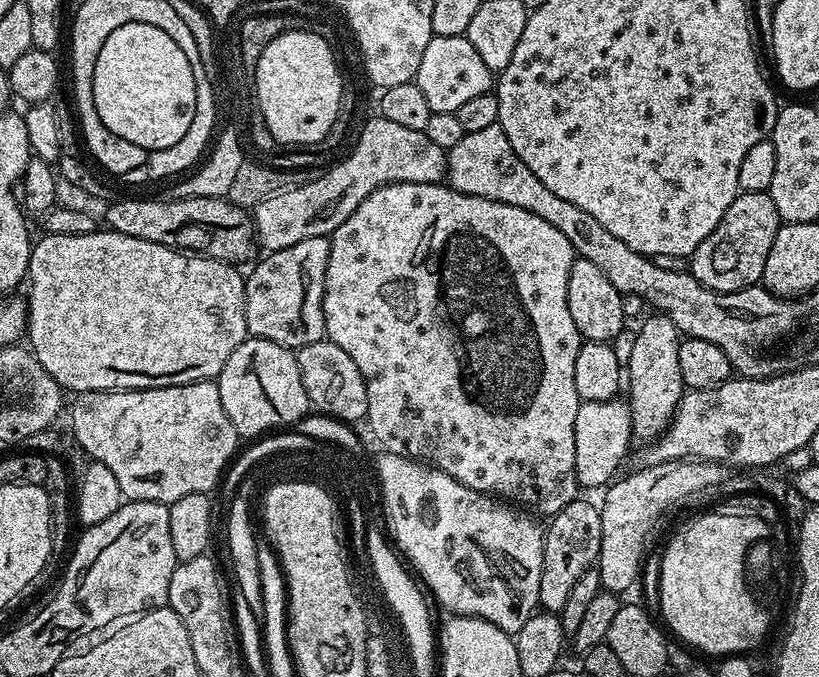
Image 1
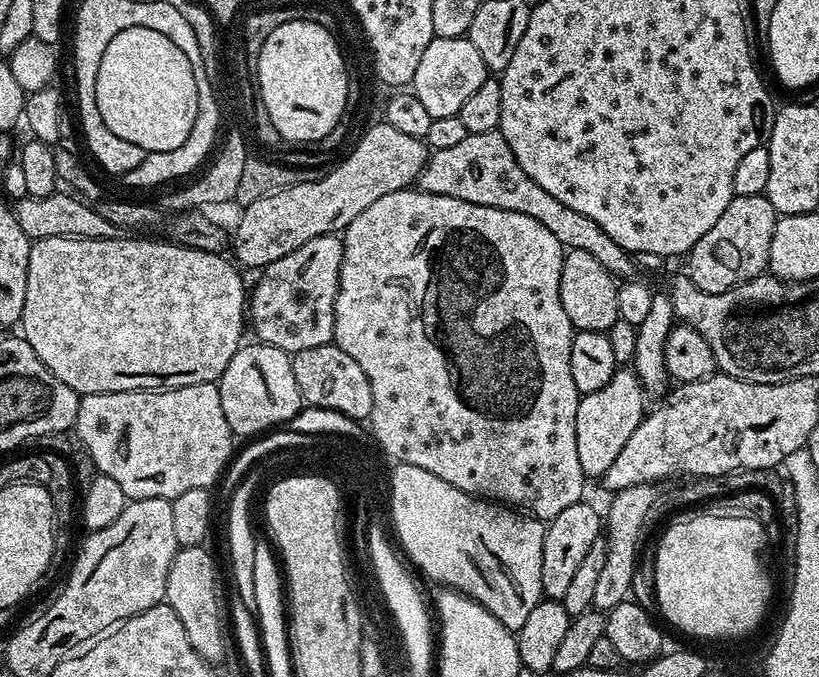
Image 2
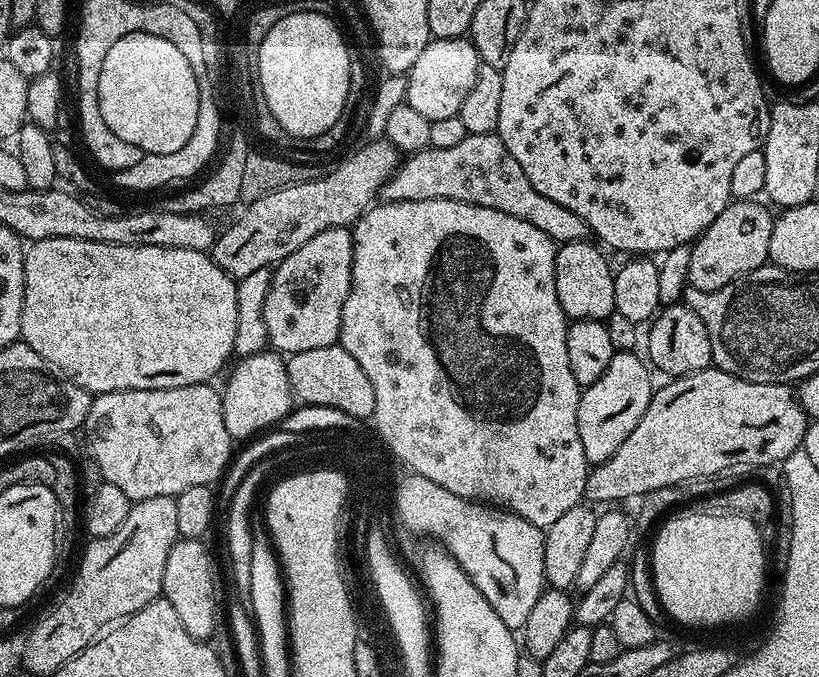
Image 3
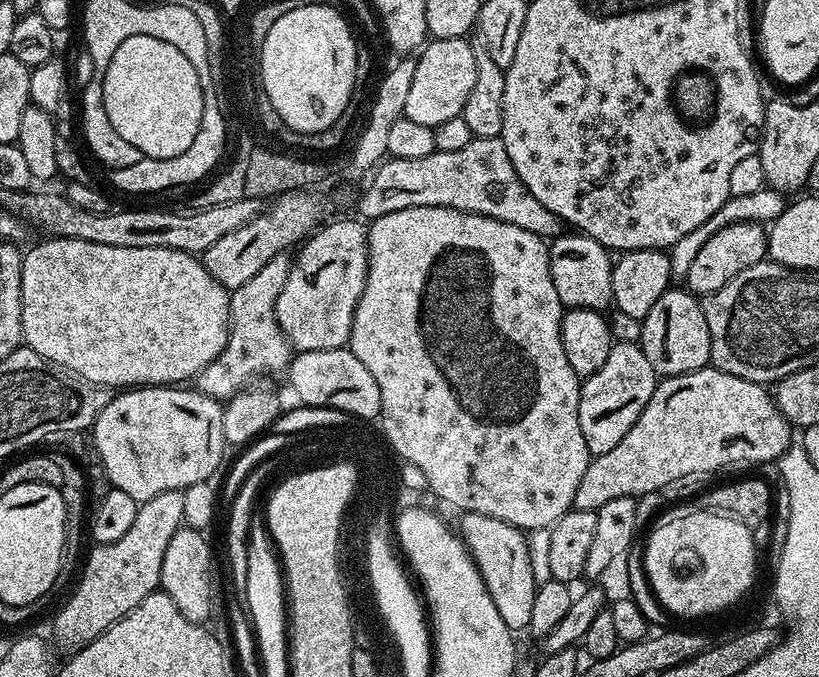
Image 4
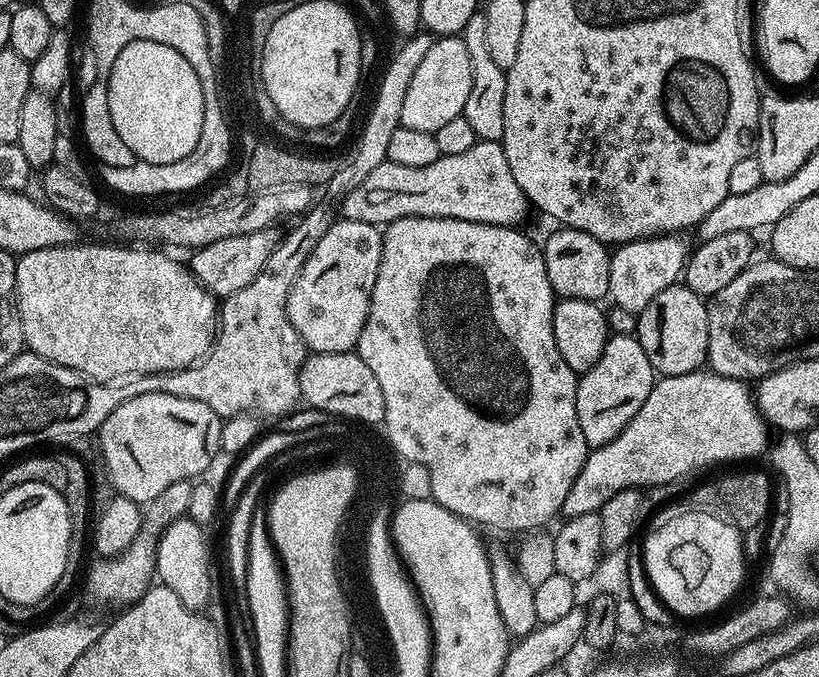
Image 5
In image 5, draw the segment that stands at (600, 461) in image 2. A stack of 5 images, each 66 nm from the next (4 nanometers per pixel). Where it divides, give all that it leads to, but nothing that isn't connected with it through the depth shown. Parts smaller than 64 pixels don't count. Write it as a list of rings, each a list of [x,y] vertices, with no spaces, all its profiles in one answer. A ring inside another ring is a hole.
[[[609,335],[602,358],[590,366],[576,382],[576,409],[578,426],[582,426],[582,438],[586,438],[589,449],[600,448],[606,442],[618,438],[618,434],[638,414],[646,394],[650,394],[654,383],[654,373],[646,350],[636,340],[635,335]]]

